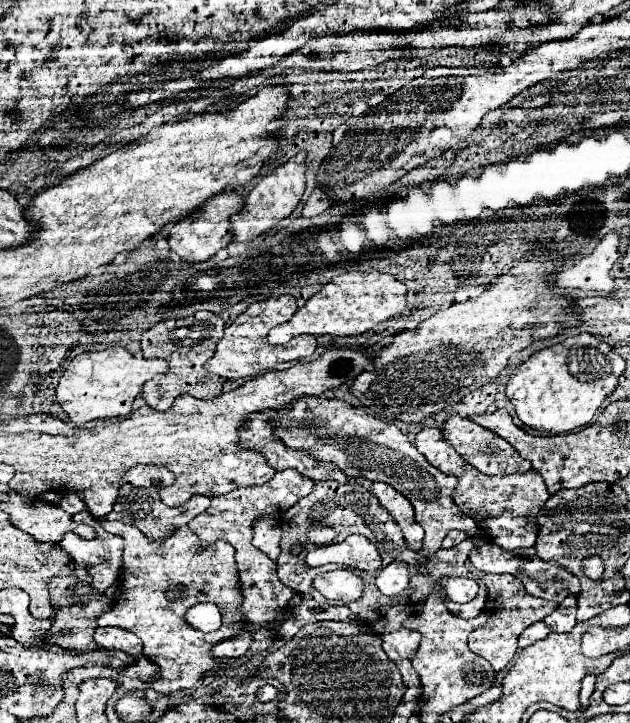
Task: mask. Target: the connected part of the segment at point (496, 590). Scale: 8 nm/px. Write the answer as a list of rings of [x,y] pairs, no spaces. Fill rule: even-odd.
[[[469,559],[465,562],[465,565],[472,574],[475,574],[486,585],[488,590],[486,612],[490,617],[482,627],[478,627],[478,637],[482,637],[482,639],[478,639],[478,643],[484,643],[484,645],[470,645],[470,649],[474,653],[478,653],[480,657],[488,659],[492,663],[494,671],[498,673],[512,661],[512,657],[514,657],[514,653],[518,649],[518,645],[516,645],[518,635],[528,625],[532,625],[536,621],[544,621],[558,607],[558,603],[528,595],[524,585],[514,575],[496,575],[480,572],[474,568]]]

